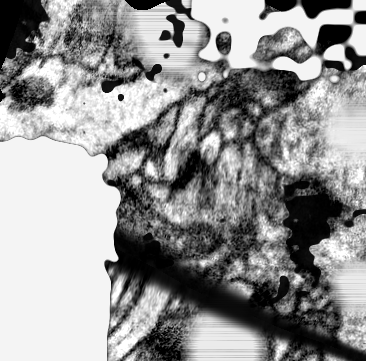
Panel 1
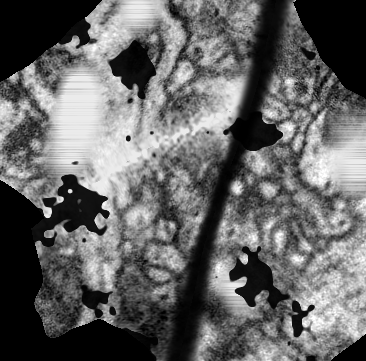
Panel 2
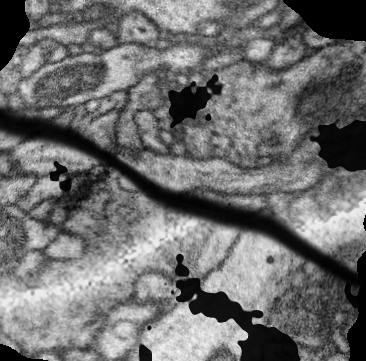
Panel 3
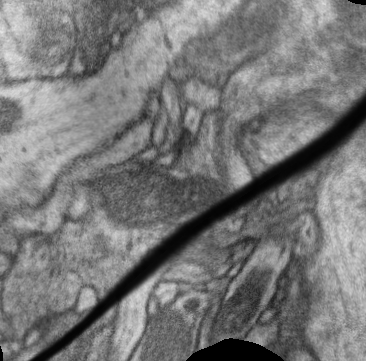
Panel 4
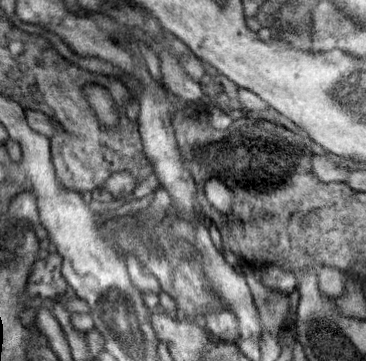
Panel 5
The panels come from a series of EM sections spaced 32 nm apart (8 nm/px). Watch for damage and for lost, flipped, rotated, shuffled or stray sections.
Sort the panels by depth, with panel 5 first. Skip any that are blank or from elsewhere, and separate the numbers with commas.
5, 3, 4, 2, 1

